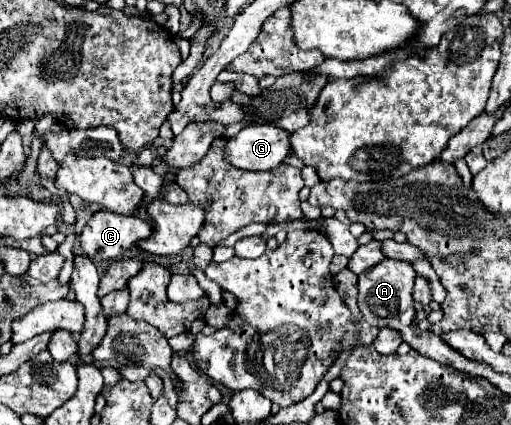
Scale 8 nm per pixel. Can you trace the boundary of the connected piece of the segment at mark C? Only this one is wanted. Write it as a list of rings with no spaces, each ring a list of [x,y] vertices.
[[[99,210],[85,224],[79,240],[83,252],[93,262],[111,262],[149,236],[151,224],[139,216],[117,216],[113,212]]]

